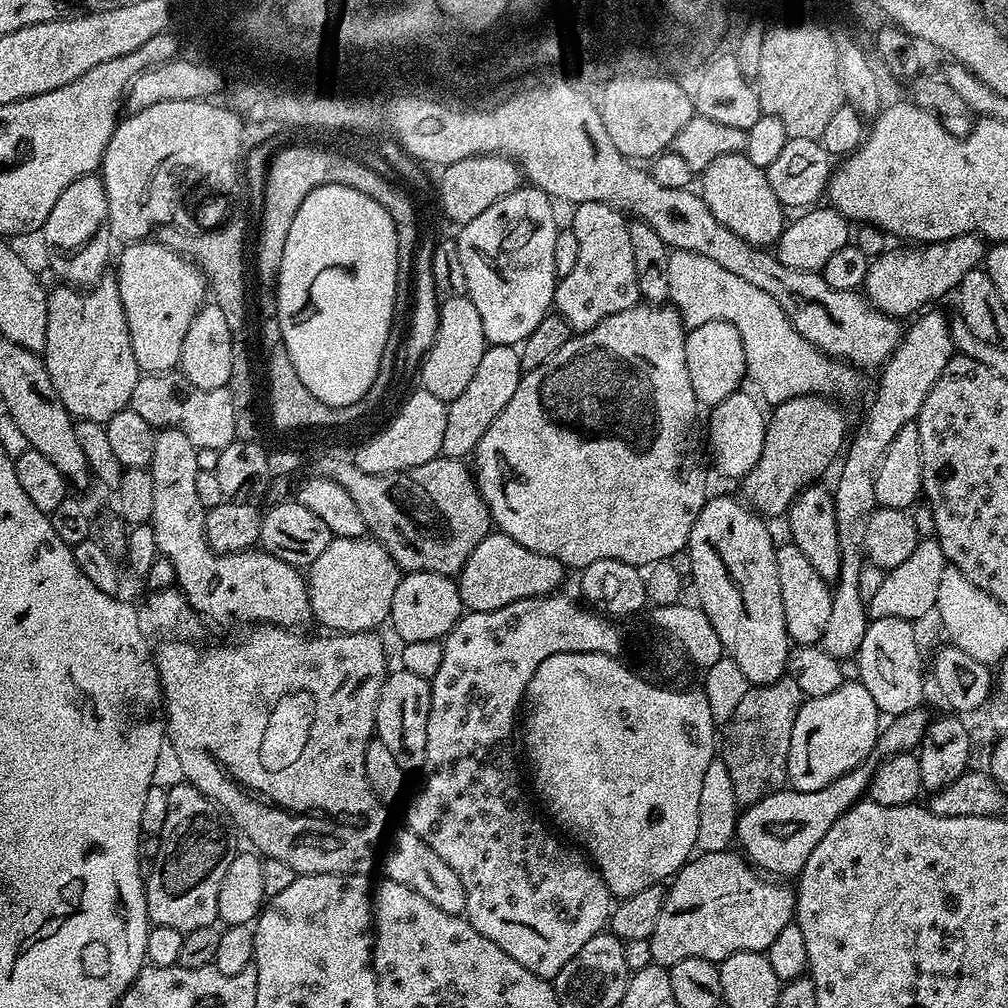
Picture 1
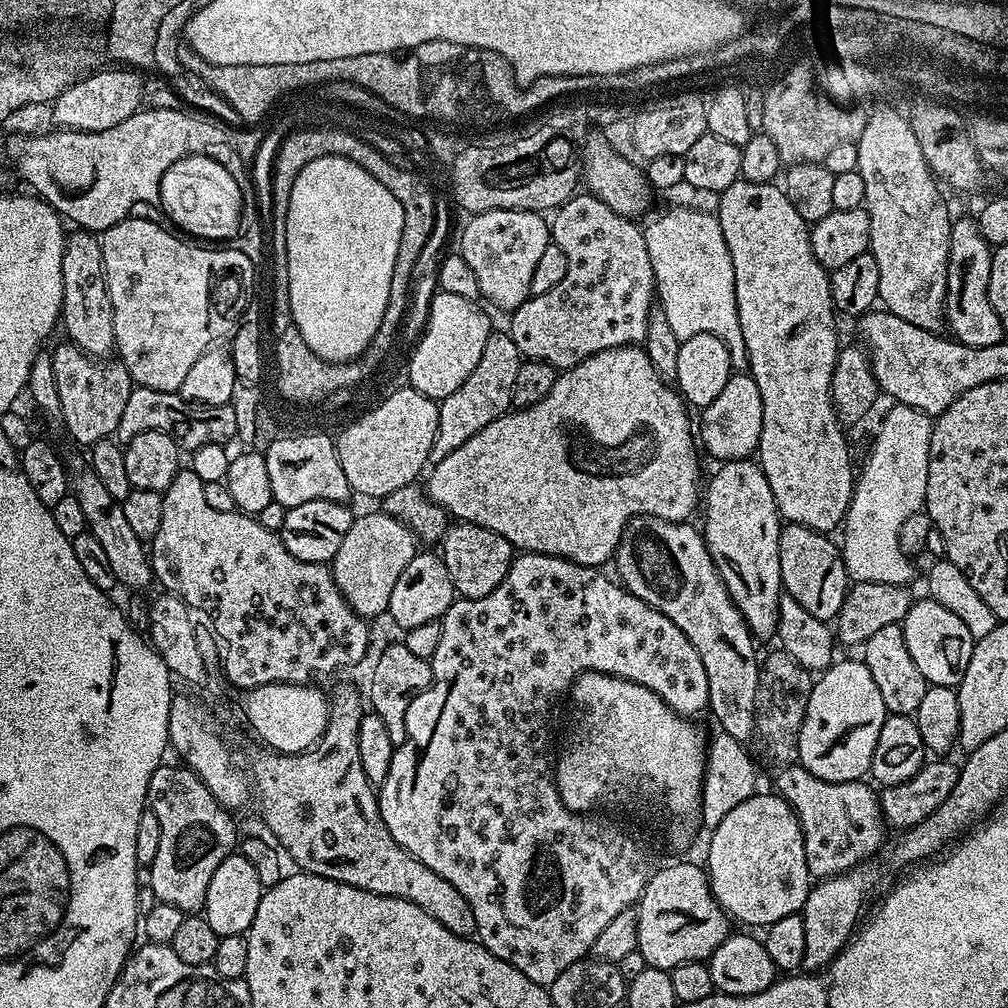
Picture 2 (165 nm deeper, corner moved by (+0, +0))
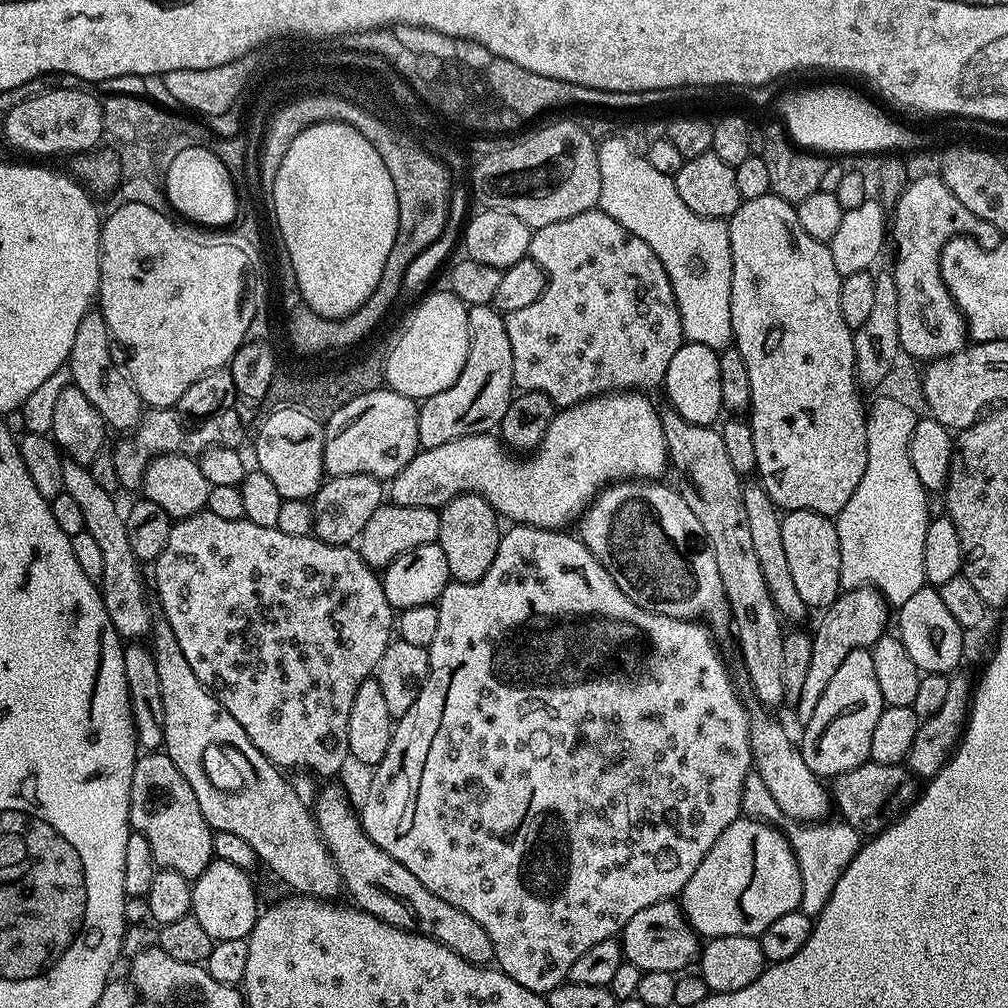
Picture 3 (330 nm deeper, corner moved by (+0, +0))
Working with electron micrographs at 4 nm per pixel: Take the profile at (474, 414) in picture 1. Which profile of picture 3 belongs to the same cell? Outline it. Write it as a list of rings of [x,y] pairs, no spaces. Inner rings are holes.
[[[491,304],[471,306],[468,310],[468,325],[472,335],[470,350],[466,354],[466,366],[462,370],[462,374],[458,374],[458,382],[454,382],[454,386],[450,386],[450,390],[442,390],[442,394],[434,394],[419,405],[418,438],[421,449],[454,442],[454,438],[491,433],[502,422],[512,401],[514,395],[512,351],[510,350],[510,334],[506,334],[504,316],[497,312]]]

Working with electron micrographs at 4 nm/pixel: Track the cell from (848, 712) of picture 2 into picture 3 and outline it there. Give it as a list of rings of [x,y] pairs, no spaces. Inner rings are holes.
[[[867,648],[850,650],[842,666],[830,678],[826,691],[814,709],[814,718],[803,725],[804,737],[799,737],[798,747],[806,766],[821,778],[835,778],[869,763],[870,738],[874,726],[885,710],[882,690],[878,690],[878,677],[874,674],[874,658]]]

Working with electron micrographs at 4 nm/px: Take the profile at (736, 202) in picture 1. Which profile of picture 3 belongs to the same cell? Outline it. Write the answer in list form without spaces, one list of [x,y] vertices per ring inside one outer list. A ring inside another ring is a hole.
[[[769,194],[762,198],[743,201],[738,206],[736,213],[728,220],[728,233],[730,234],[730,254],[732,255],[732,277],[730,278],[730,318],[732,319],[732,335],[734,337],[734,347],[740,352],[742,358],[745,360],[746,370],[749,371],[750,394],[752,395],[750,403],[750,413],[752,412],[752,417],[750,417],[750,423],[752,426],[752,437],[754,438],[754,454],[756,455],[755,471],[757,473],[760,472],[760,476],[758,476],[759,483],[764,485],[764,489],[768,491],[776,507],[781,510],[790,512],[794,510],[810,510],[811,512],[817,512],[829,518],[835,518],[840,515],[840,511],[844,509],[846,502],[850,502],[854,490],[858,490],[858,482],[862,482],[862,474],[866,474],[866,458],[868,457],[868,422],[866,419],[866,404],[860,401],[861,389],[858,387],[858,381],[856,379],[856,359],[854,358],[854,338],[852,337],[854,329],[850,326],[846,326],[846,318],[842,318],[842,306],[840,306],[838,299],[840,281],[842,279],[840,271],[834,266],[834,258],[830,254],[827,243],[822,240],[810,238],[810,234],[806,234],[806,230],[802,230],[802,222],[798,222],[798,214],[796,213],[795,207],[777,196]]]

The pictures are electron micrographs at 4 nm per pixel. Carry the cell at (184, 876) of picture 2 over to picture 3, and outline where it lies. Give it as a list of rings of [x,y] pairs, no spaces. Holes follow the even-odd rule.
[[[144,752],[137,755],[134,766],[134,778],[130,782],[130,818],[131,831],[142,834],[146,842],[150,842],[150,850],[154,850],[154,862],[157,869],[169,868],[178,874],[195,878],[206,870],[206,866],[214,859],[212,855],[212,838],[214,830],[206,822],[198,798],[194,798],[194,790],[190,790],[190,782],[182,778],[182,770],[174,766],[167,752]]]

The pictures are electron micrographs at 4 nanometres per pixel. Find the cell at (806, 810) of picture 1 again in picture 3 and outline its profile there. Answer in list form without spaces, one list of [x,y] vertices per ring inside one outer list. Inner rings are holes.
[[[741,818],[710,846],[710,854],[690,874],[678,903],[697,937],[759,937],[782,914],[797,911],[802,898],[802,878],[787,835],[771,823]]]

